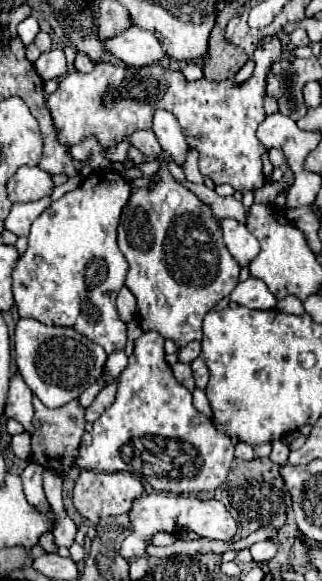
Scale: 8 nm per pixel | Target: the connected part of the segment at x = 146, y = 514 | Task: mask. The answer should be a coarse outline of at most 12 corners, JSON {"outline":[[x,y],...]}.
{"outline":[[142,494],[122,558],[146,554],[156,532],[230,540],[236,520],[218,500]]}

